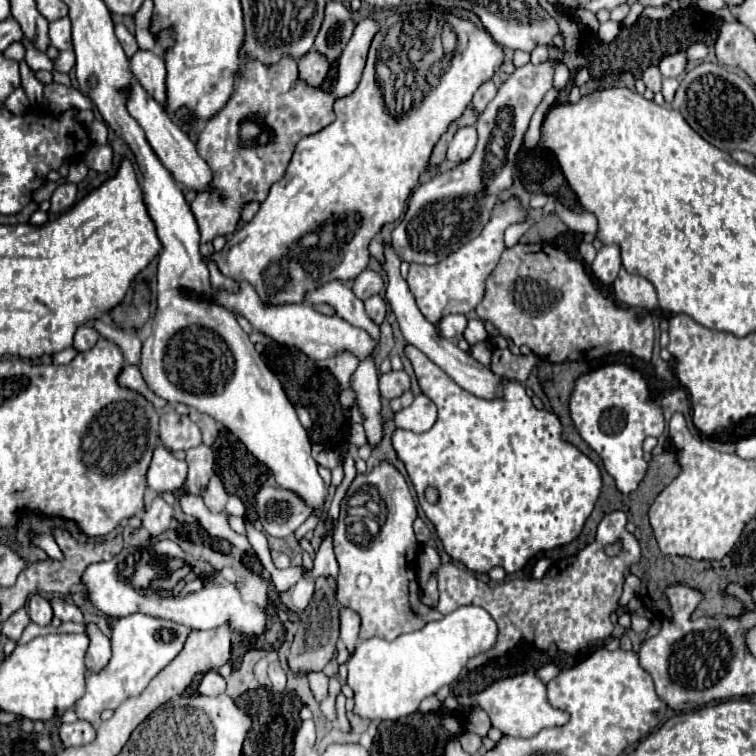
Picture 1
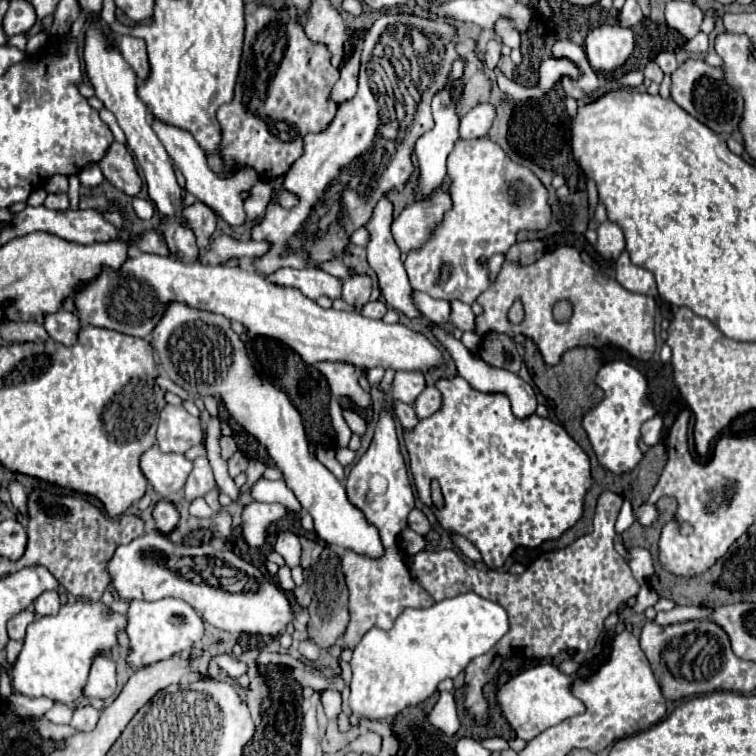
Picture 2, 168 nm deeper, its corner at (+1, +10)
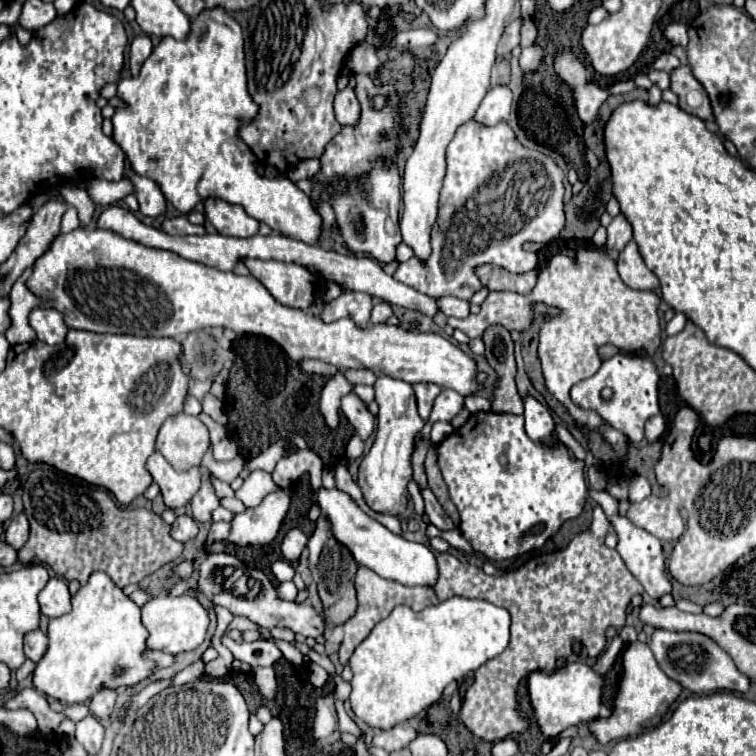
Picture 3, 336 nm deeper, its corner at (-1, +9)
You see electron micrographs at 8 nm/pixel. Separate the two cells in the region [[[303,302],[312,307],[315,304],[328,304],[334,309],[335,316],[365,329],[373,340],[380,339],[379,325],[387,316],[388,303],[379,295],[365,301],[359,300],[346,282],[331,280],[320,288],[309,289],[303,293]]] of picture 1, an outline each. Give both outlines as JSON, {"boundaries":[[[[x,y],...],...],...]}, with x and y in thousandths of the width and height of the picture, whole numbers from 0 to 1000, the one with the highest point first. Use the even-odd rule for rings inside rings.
{"boundaries":[[[[438,370],[423,381],[409,382],[401,388],[401,399],[413,406],[417,402],[434,402],[442,409],[443,418],[459,423],[462,429],[483,435],[489,446],[493,446],[493,450],[501,451],[503,448],[501,430],[495,429],[484,417],[480,397],[471,394],[463,377],[458,373]]],[[[501,390],[492,392],[492,394],[480,398],[480,403],[483,403],[484,417],[489,419],[489,423],[492,423],[495,429],[503,430],[507,427],[513,410],[513,401],[511,401],[509,396]]]]}

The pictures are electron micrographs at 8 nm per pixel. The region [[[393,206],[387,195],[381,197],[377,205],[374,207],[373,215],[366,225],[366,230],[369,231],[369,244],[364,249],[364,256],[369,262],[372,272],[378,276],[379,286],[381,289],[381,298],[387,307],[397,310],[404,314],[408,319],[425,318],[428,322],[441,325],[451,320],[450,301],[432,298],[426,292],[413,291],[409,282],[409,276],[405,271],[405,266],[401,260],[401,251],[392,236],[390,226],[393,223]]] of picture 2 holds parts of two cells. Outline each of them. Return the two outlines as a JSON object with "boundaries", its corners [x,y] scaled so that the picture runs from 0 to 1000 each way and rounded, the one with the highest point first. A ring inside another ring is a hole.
{"boundaries":[[[[512,258],[504,261],[499,271],[495,274],[493,284],[484,298],[484,304],[488,306],[488,323],[481,329],[481,339],[488,347],[492,360],[500,365],[501,378],[504,382],[504,394],[512,406],[525,410],[525,413],[534,415],[540,422],[561,421],[557,411],[552,409],[546,398],[546,381],[541,373],[541,365],[536,358],[536,352],[530,344],[530,332],[519,312],[516,299],[520,295],[520,272],[515,266]]],[[[546,386],[548,403],[552,403],[552,409],[557,411],[560,419],[566,426],[583,430],[597,423],[597,405],[595,398],[571,394],[570,390],[563,386]]]]}

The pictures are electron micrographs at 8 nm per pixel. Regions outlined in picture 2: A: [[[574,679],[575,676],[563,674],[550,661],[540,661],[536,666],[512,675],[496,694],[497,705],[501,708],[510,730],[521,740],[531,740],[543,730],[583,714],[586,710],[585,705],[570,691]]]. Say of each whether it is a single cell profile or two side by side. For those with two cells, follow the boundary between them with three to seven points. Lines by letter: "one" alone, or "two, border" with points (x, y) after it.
A: one

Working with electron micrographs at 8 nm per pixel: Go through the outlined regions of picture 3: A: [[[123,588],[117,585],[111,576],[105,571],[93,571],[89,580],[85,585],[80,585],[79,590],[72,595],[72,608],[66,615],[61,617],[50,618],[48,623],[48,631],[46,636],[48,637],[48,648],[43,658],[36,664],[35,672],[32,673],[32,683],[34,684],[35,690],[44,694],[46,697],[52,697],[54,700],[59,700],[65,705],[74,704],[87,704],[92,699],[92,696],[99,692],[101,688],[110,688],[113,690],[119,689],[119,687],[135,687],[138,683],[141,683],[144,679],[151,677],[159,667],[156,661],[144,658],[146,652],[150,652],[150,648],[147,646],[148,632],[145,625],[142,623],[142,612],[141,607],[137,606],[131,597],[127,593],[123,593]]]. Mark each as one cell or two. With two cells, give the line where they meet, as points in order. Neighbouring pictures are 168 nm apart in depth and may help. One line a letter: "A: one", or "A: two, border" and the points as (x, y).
A: one

